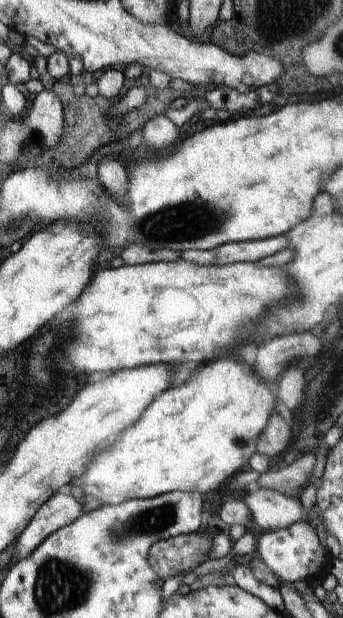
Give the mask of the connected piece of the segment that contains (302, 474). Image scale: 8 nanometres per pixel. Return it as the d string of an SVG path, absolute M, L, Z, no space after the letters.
M306 454L284 468L270 468L261 474L256 485L246 486L247 490L250 493L254 492L254 488L271 489L289 497L296 497L309 485L314 464L316 464L316 454Z

